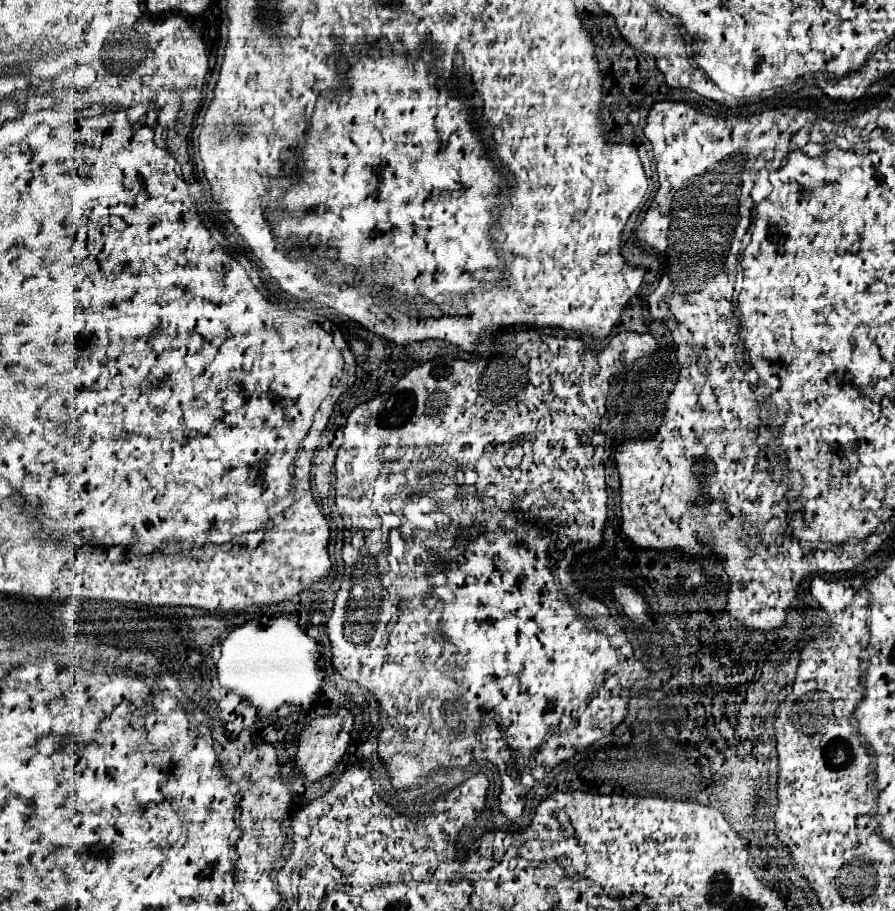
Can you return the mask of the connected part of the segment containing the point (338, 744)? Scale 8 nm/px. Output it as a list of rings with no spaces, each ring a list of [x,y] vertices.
[[[338,709],[334,715],[320,717],[306,725],[306,729],[300,733],[300,743],[298,743],[298,755],[296,755],[296,765],[304,773],[308,785],[316,785],[322,777],[334,773],[338,763],[342,761],[346,747],[350,743],[350,731],[352,731],[352,713],[348,709]]]

